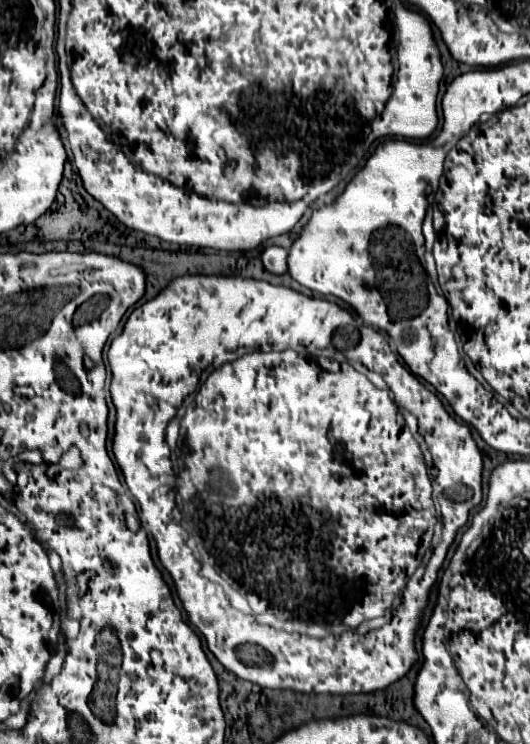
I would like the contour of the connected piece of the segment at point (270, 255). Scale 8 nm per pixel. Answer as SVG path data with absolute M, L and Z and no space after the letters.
M267 246L261 252L263 266L273 274L285 274L287 272L287 250L281 246Z

